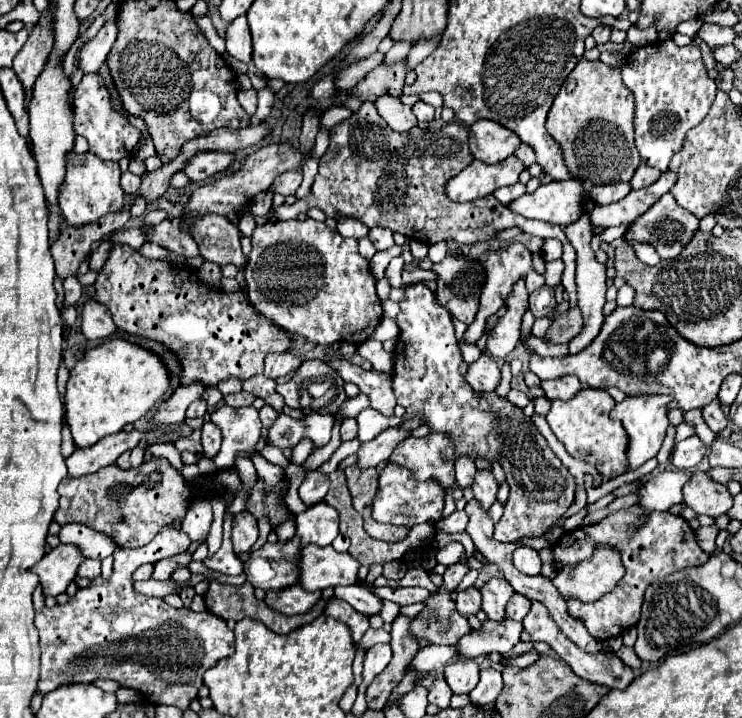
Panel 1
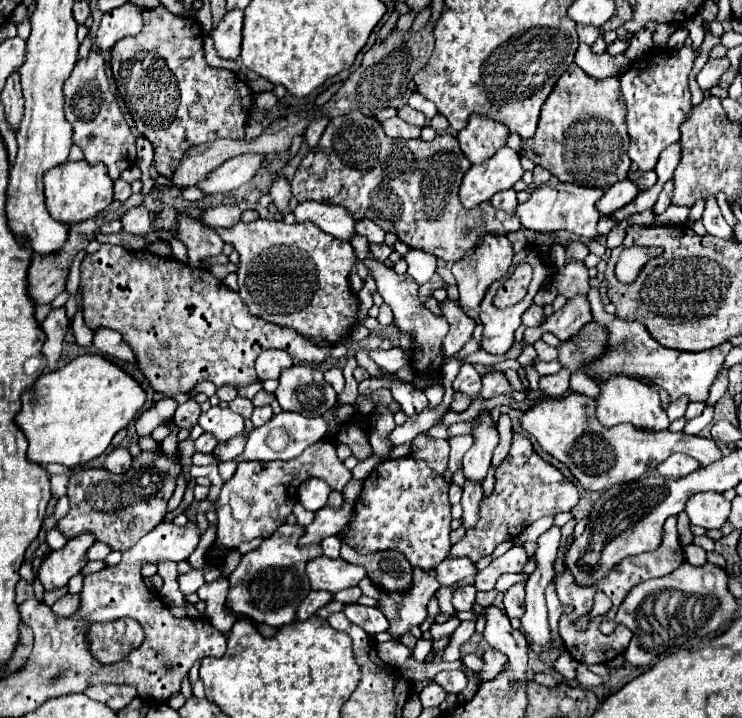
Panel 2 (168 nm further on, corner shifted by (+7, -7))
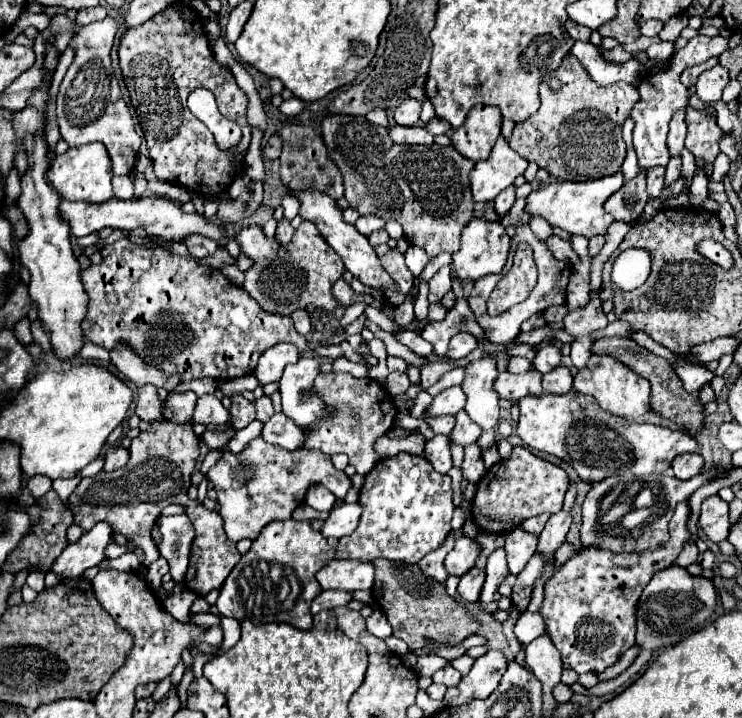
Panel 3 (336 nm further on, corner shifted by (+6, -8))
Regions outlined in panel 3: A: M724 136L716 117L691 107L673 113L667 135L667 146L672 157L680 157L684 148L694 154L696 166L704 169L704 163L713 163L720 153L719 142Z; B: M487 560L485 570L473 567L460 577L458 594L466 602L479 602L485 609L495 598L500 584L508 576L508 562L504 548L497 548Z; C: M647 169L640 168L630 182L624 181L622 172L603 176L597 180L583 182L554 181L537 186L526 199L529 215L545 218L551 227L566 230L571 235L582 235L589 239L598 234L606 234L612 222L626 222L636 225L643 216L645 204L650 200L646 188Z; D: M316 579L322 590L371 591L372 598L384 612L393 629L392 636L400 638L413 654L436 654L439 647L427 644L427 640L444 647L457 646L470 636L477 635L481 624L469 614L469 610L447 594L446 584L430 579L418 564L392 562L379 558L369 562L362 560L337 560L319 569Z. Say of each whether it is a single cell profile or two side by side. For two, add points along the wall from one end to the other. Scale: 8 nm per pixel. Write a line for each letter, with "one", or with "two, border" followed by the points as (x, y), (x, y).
A: two, border (686, 108), (686, 134), (683, 142), (685, 147)
B: two, border (485, 570), (485, 579), (478, 601)
C: two, border (624, 181), (603, 205), (603, 208), (614, 219)
D: two, border (372, 561), (374, 579), (371, 590)

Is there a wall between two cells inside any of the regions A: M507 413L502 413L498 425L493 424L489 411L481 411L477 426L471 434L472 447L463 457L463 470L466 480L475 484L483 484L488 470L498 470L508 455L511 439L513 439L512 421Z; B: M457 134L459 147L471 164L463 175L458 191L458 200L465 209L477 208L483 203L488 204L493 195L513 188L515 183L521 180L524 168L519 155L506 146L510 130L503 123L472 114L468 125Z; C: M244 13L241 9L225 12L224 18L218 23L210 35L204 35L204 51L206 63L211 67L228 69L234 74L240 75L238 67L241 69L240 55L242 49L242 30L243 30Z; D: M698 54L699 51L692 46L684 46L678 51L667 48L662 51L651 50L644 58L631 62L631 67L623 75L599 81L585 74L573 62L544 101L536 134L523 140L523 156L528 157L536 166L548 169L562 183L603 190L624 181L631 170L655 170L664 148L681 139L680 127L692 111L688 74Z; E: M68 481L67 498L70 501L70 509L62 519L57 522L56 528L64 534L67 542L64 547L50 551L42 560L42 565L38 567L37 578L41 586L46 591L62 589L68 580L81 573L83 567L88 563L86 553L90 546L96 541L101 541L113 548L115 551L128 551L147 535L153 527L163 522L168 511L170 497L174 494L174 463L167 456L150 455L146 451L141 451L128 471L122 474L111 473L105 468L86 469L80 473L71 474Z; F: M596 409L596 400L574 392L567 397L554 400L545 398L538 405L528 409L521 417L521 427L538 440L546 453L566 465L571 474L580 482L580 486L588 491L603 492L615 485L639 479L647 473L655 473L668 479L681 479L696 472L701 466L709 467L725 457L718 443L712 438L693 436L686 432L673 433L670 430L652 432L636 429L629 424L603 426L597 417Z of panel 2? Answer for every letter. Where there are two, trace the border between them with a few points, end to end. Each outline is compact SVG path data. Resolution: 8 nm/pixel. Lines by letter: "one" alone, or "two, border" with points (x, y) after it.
A: two, border (497, 426), (498, 442), (490, 459), (491, 467)
B: two, border (505, 146), (502, 146), (485, 161), (471, 164)
C: two, border (210, 35), (215, 52), (223, 58), (237, 62)
D: two, border (619, 77), (621, 95), (626, 108), (625, 124), (629, 139), (627, 154), (631, 169)
E: two, border (67, 540), (85, 531), (89, 532), (96, 540)
F: two, border (701, 465), (689, 454), (676, 452), (660, 462), (652, 472)

